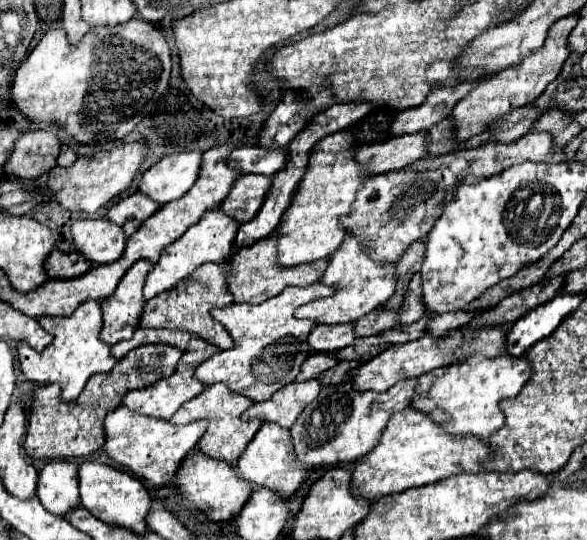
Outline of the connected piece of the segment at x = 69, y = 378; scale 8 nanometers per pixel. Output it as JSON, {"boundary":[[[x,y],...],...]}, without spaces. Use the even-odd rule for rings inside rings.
{"boundary":[[[88,299],[84,301],[70,317],[40,317],[40,325],[46,325],[54,335],[54,341],[42,351],[30,349],[26,341],[18,343],[18,359],[26,379],[36,383],[58,383],[62,387],[64,401],[76,401],[82,393],[86,381],[94,373],[108,373],[118,359],[112,355],[112,347],[100,339],[102,331],[102,301]]]}

